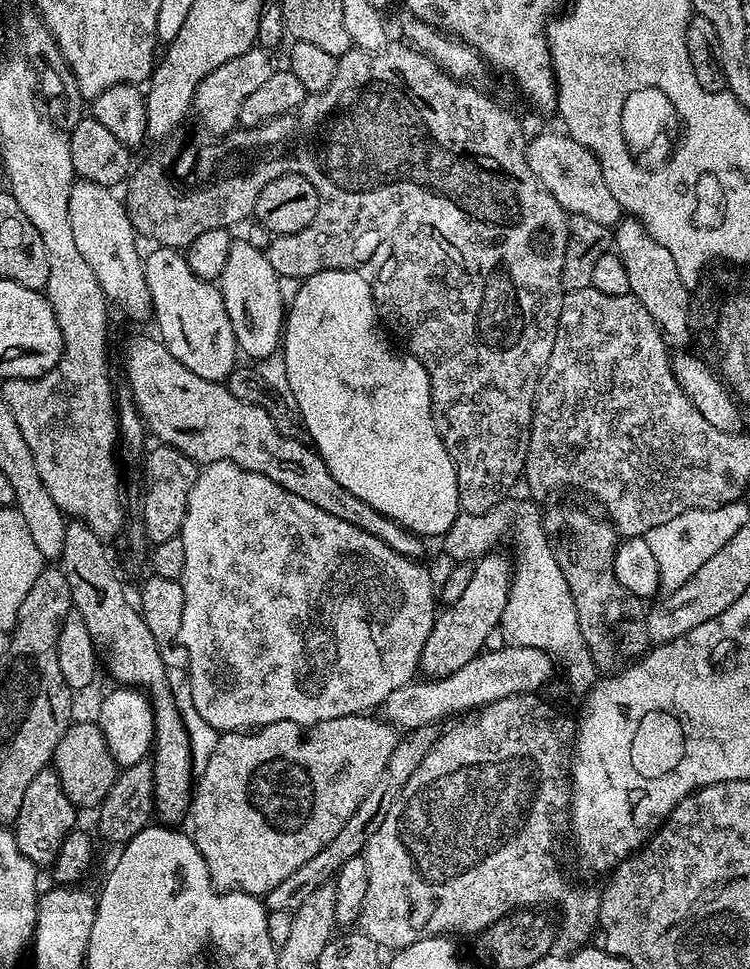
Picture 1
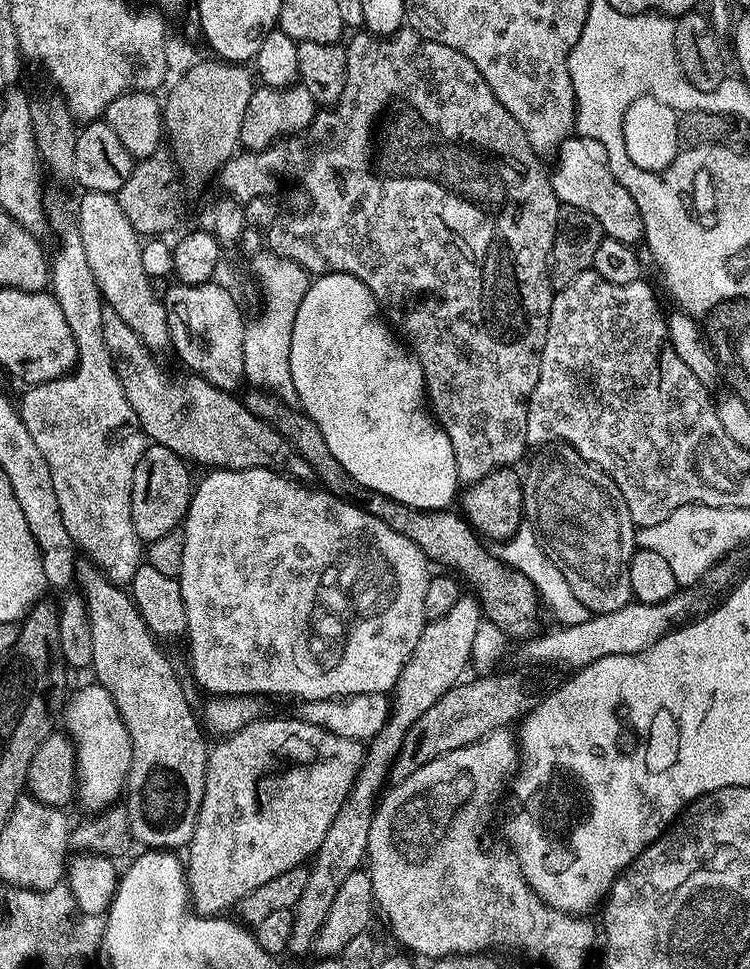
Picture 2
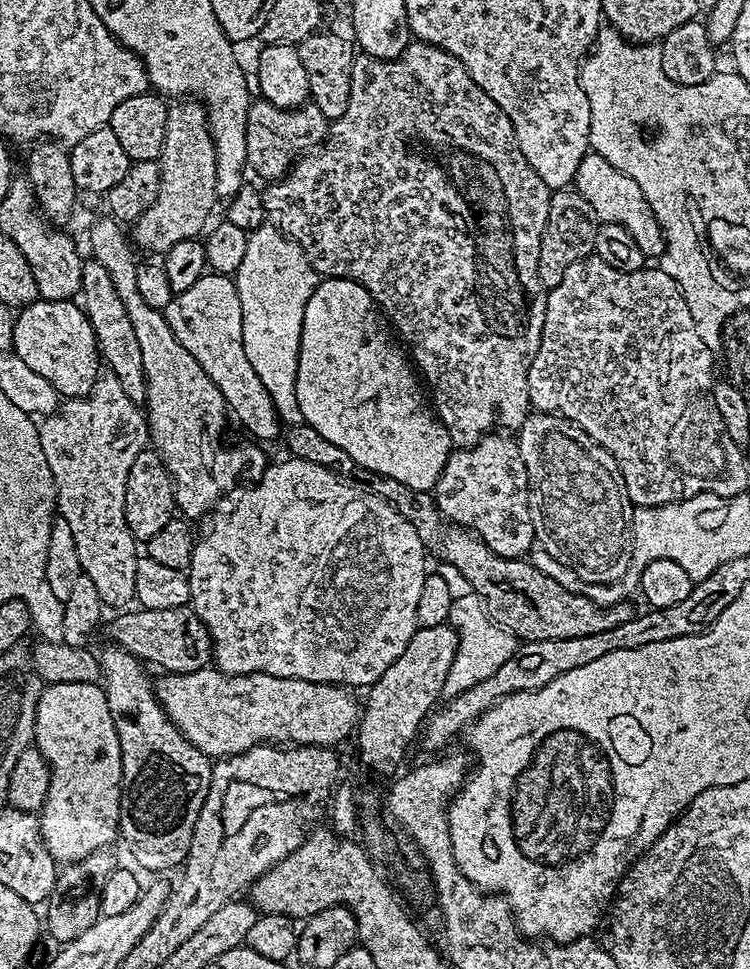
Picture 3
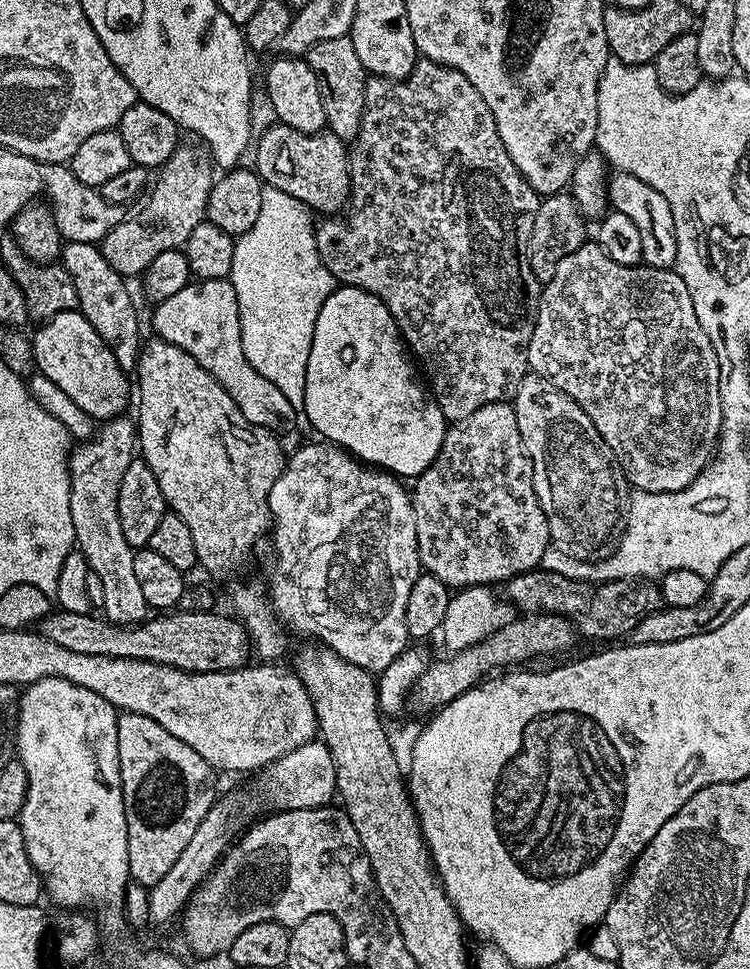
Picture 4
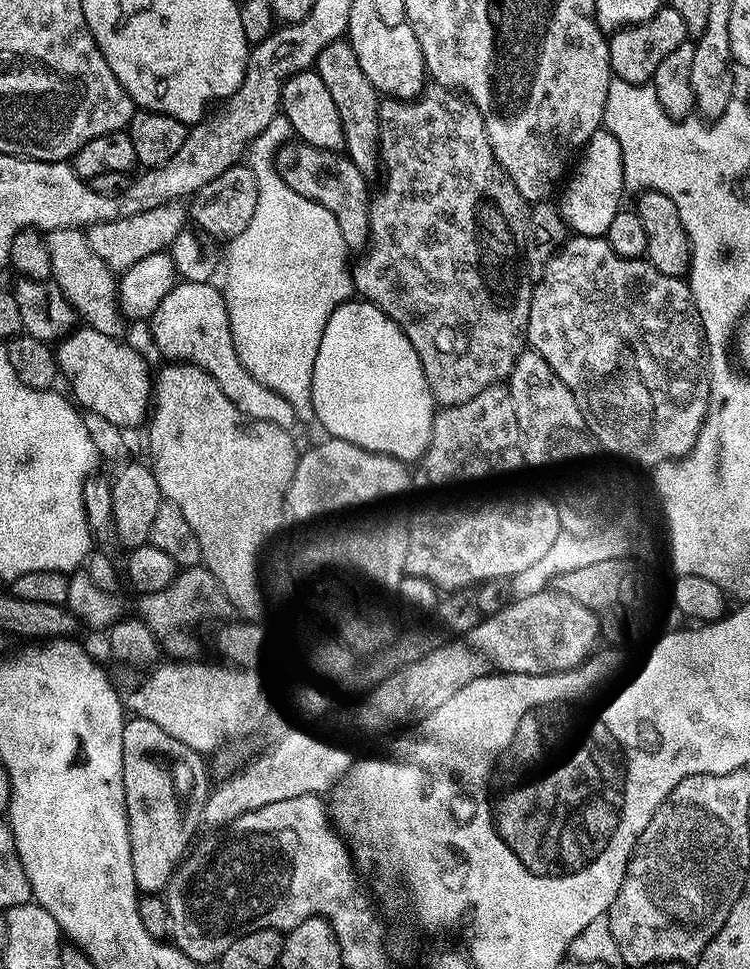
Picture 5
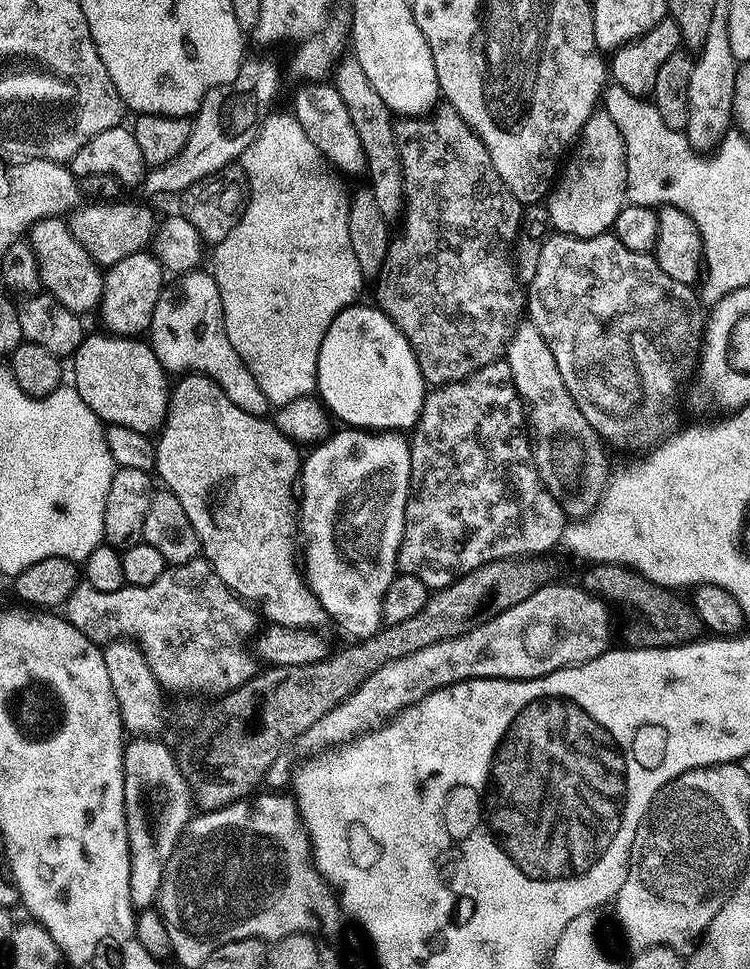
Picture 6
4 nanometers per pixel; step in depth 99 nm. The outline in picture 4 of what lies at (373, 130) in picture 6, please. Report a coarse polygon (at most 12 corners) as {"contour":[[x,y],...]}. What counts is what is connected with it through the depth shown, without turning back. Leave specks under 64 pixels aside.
{"contour":[[351,35],[306,59],[322,90],[327,131],[345,142],[362,126],[366,73]]}

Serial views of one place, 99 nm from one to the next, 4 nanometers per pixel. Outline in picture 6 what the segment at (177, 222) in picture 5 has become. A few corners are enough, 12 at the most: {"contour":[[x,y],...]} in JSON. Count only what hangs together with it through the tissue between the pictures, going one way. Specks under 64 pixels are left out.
{"contour":[[88,202],[67,217],[101,266],[145,251],[154,235],[144,204]]}

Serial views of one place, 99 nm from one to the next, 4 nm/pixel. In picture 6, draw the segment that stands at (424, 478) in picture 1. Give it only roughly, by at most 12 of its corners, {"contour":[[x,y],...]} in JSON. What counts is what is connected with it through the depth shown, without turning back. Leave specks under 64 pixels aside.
{"contour":[[379,306],[330,322],[316,392],[341,425],[411,430],[426,381]]}

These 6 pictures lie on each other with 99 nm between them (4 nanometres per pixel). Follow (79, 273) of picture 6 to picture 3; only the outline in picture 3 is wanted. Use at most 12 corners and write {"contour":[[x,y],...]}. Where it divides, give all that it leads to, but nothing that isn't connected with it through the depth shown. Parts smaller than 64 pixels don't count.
{"contour":[[85,263],[80,291],[107,371],[143,405],[142,350],[114,282]]}

